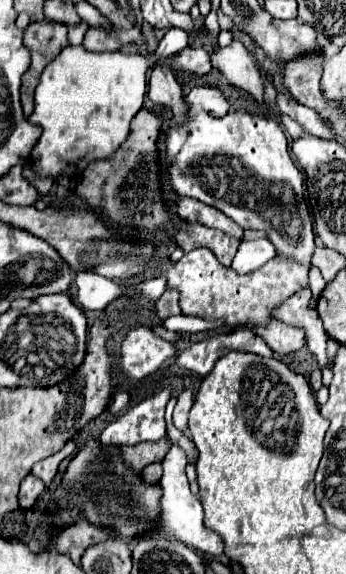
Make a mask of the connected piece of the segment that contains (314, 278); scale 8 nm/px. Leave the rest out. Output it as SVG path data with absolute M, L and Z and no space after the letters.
M313 267L309 271L309 286L311 288L312 295L316 300L319 299L327 283L319 273L321 272L317 267Z

